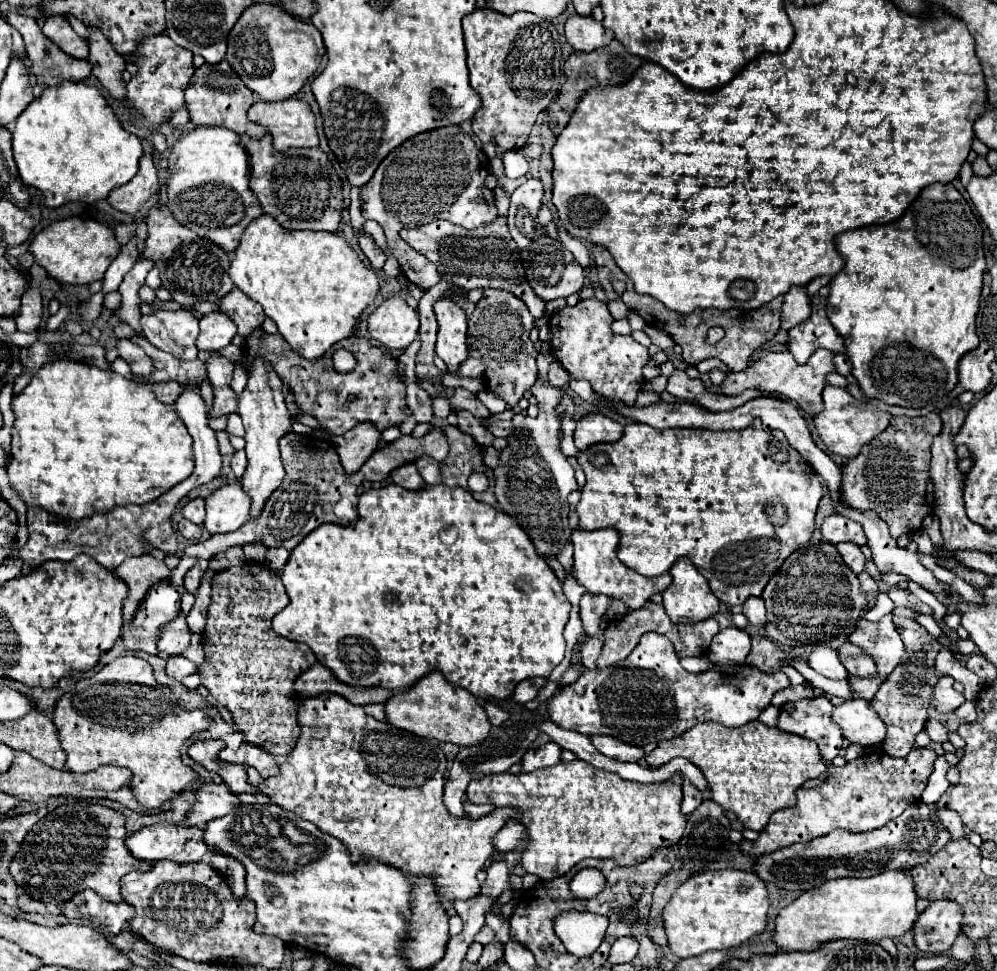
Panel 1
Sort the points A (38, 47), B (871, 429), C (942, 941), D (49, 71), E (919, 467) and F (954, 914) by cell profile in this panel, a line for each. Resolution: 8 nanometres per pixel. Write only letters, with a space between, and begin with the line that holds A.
A D
B
C F
E

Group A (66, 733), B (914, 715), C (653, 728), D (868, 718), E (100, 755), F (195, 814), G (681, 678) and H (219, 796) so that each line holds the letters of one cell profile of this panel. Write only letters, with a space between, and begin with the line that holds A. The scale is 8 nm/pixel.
A E
B
C G
D
F H

